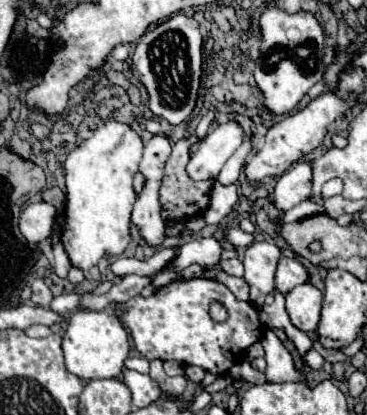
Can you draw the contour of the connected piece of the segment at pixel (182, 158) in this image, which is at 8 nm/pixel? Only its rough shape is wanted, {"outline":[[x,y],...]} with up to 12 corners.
{"outline":[[197,134],[177,140],[159,190],[161,218],[187,222],[205,214],[215,178],[185,174]]}

